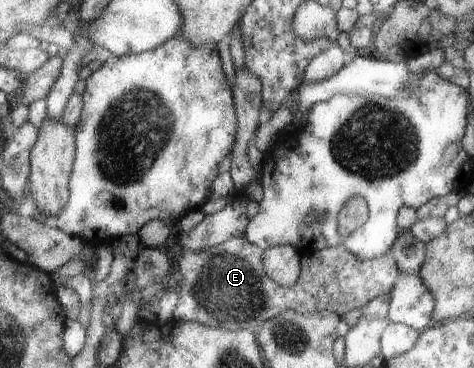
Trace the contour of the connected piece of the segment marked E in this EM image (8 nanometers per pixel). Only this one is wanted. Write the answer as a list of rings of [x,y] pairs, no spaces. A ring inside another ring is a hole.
[[[231,238],[218,246],[200,252],[194,252],[184,246],[181,248],[183,249],[182,257],[173,265],[182,275],[182,284],[177,288],[180,292],[180,301],[173,319],[179,322],[197,322],[226,330],[251,330],[251,333],[254,334],[258,334],[264,323],[279,316],[285,309],[297,310],[302,314],[330,309],[342,314],[347,313],[350,309],[363,308],[365,303],[374,297],[388,294],[397,274],[395,260],[389,250],[379,257],[360,260],[342,248],[342,245],[336,245],[310,253],[302,253],[301,263],[303,266],[296,284],[280,286],[264,270],[264,249],[247,241],[246,238]]]

